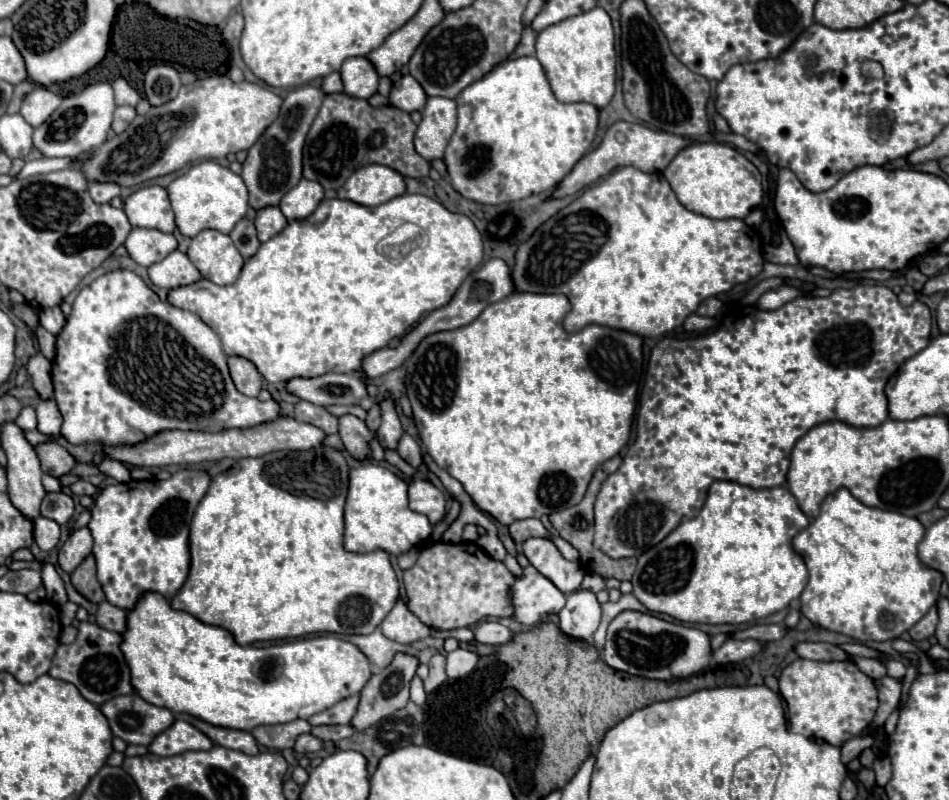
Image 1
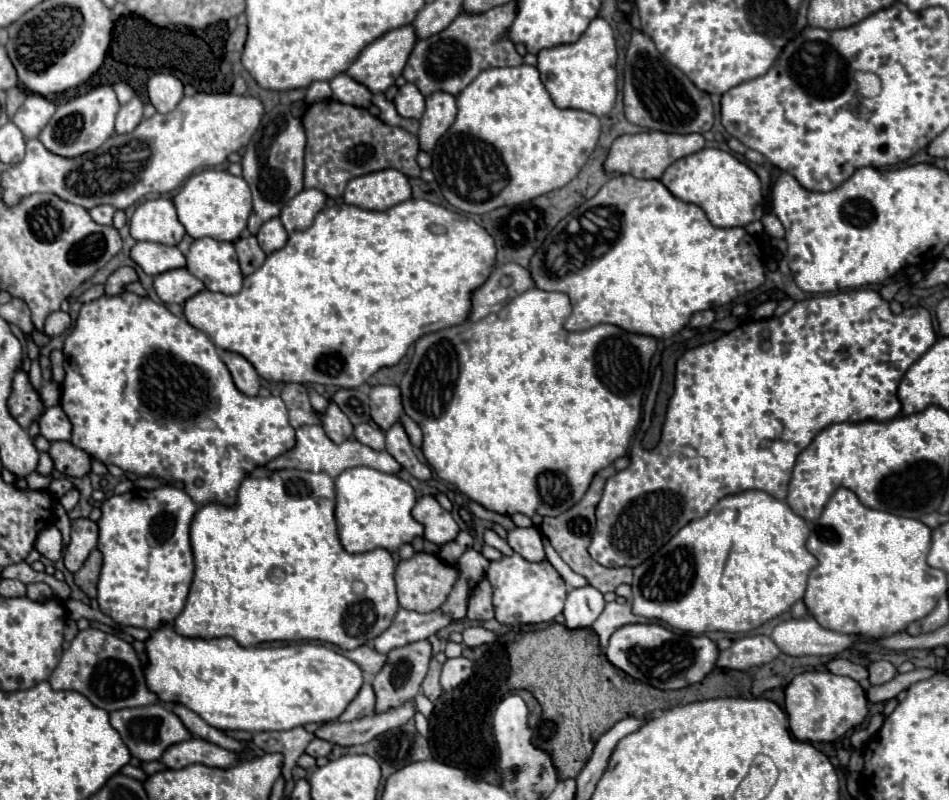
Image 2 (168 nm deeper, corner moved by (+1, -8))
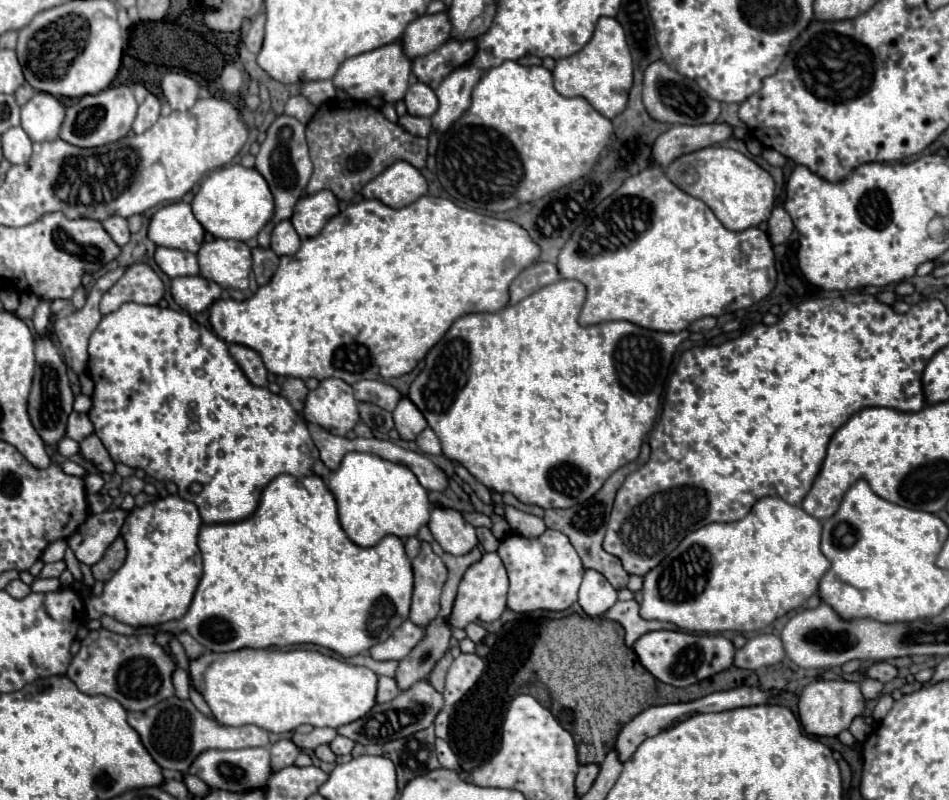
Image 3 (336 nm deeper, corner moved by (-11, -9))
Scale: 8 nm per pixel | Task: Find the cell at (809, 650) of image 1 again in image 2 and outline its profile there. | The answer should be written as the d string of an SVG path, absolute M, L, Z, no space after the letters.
M833 658L827 662L827 670L831 674L839 674L839 676L849 676L853 680L863 680L867 678L867 668L863 664L857 664L857 662L851 662L851 660L845 660L845 658Z

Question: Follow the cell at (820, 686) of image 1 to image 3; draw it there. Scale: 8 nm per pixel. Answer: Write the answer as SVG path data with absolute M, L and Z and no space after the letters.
M813 681L799 697L799 719L809 735L835 737L843 729L849 729L853 717L861 715L865 709L865 699L861 695L859 683L851 681Z

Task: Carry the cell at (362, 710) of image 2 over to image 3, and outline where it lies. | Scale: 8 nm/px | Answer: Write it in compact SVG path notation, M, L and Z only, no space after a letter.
M379 677L379 689L377 689L377 703L385 703L391 701L393 697L397 697L401 693L401 689L397 687L397 681L393 677Z

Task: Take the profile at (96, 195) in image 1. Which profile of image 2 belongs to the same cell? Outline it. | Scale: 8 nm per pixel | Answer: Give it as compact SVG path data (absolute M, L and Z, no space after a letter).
M101 204L101 206L91 208L89 214L91 214L91 218L93 218L97 224L111 224L113 214L115 214L115 208L109 206L109 204Z

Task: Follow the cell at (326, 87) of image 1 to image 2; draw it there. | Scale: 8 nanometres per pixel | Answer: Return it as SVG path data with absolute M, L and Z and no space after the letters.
M313 82L307 88L307 96L305 96L307 104L313 104L313 102L319 102L319 100L325 100L325 98L331 98L329 82Z

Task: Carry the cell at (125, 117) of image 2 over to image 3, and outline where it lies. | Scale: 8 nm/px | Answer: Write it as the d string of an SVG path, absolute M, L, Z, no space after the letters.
M149 95L141 105L139 105L139 113L135 117L135 123L133 123L133 131L139 135L143 131L147 131L157 119L159 119L159 111L161 111L161 105L159 105L159 99L155 95Z

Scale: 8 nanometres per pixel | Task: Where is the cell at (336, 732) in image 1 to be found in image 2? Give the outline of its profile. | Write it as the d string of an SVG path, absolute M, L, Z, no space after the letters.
M405 702L401 708L387 710L383 714L369 714L355 722L327 722L315 732L315 738L327 740L339 746L365 744L373 740L375 736L379 736L381 732L405 724L409 718L413 718L413 714L415 714L415 708L411 706L411 702Z

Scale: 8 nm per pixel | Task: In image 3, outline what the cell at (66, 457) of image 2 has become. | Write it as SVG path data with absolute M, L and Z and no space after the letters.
M95 433L81 441L81 455L85 459L89 459L91 463L95 463L95 467L101 469L103 473L113 473L115 471L115 461L111 459L109 451L105 449L105 445L101 443L101 439Z

